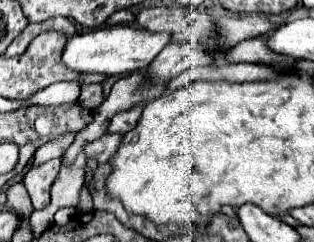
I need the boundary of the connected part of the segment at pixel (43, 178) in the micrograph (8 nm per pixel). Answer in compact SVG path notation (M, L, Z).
M51 159L43 165L33 165L21 179L21 183L25 185L33 209L43 209L43 205L47 205L49 201L49 187L53 183L53 179L59 173L59 163L61 159Z

